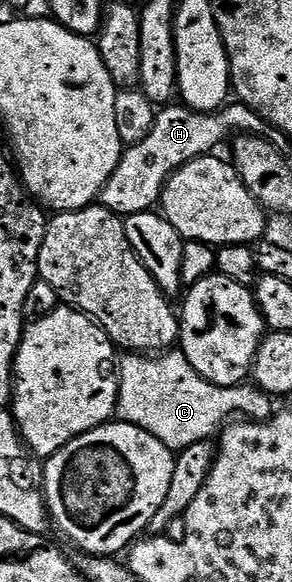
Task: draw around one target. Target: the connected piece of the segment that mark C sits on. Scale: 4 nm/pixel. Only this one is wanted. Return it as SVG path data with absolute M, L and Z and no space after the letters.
M139 353L127 358L131 359L124 363L122 360L118 368L118 418L124 423L145 429L172 453L184 451L189 445L208 442L213 433L218 432L231 417L227 415L234 411L240 411L240 416L256 421L270 419L273 414L272 396L258 386L212 387L186 361L170 363L163 359L167 357L144 357Z

